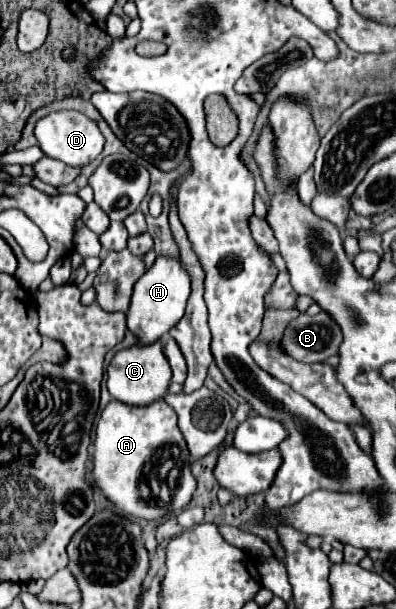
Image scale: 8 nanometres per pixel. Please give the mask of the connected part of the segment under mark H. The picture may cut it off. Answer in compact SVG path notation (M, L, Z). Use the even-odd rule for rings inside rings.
M157 256L155 264L135 282L131 306L127 312L127 328L139 338L141 344L153 344L167 334L183 316L187 298L191 294L191 278L181 258Z

